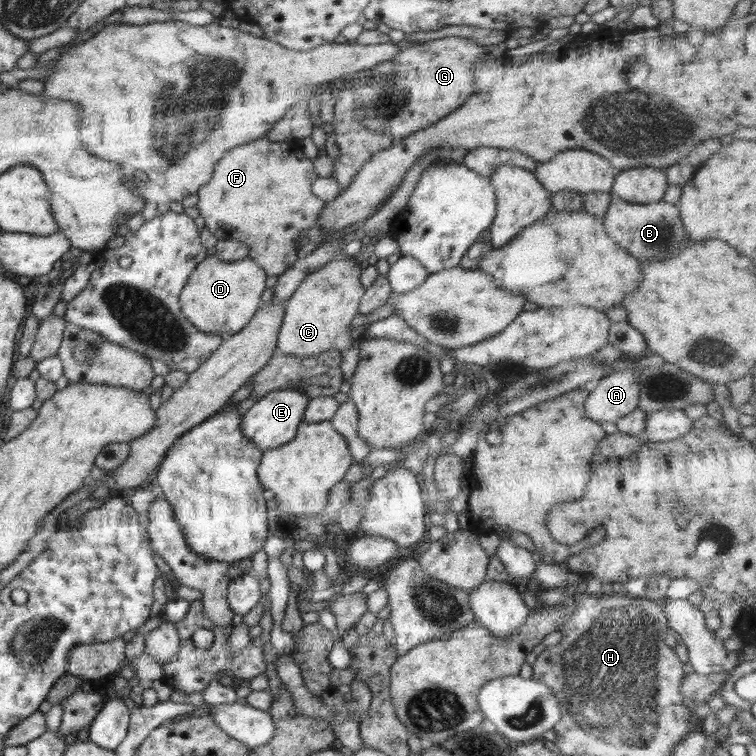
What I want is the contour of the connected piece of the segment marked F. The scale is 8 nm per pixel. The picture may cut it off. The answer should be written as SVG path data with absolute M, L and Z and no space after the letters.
M265 136L250 144L228 150L216 164L212 178L198 190L200 216L205 218L205 228L218 240L241 240L248 245L249 257L257 262L267 276L278 276L286 272L297 259L301 240L300 232L315 226L318 214L326 202L314 196L311 184L318 178L312 160L304 155L296 144L288 141L271 141Z

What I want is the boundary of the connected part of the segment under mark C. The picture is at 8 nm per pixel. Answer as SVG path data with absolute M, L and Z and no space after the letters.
M340 249L320 270L306 275L304 282L288 300L277 338L277 353L308 358L326 350L344 352L352 347L356 332L349 326L358 316L359 303L365 292L360 283L365 264L355 257L349 258Z

